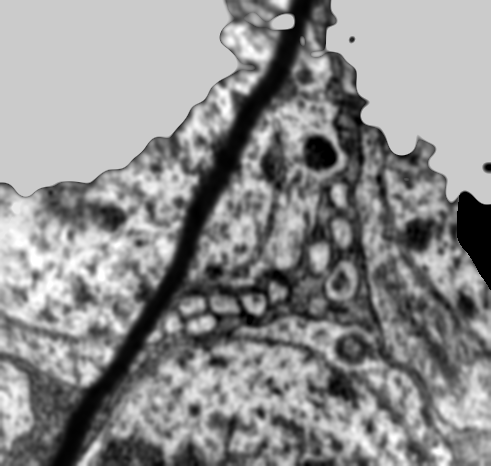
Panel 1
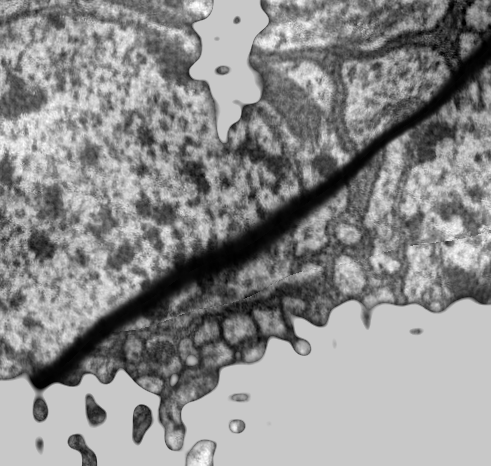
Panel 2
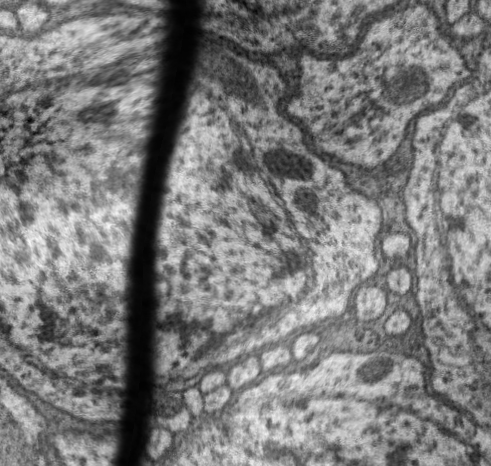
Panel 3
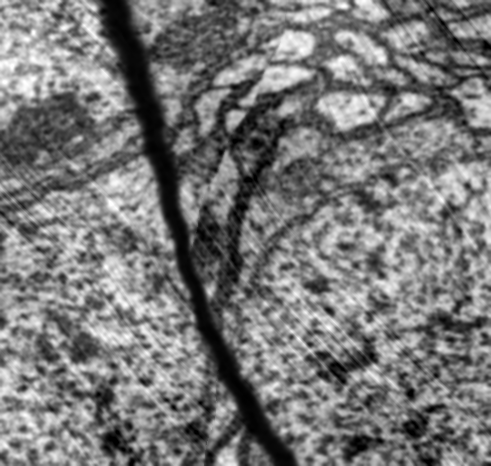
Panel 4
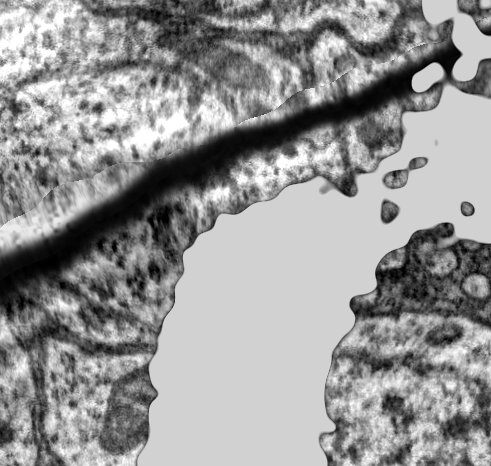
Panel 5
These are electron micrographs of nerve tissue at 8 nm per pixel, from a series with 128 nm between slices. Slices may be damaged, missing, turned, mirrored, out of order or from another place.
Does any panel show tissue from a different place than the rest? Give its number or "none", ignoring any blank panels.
4

